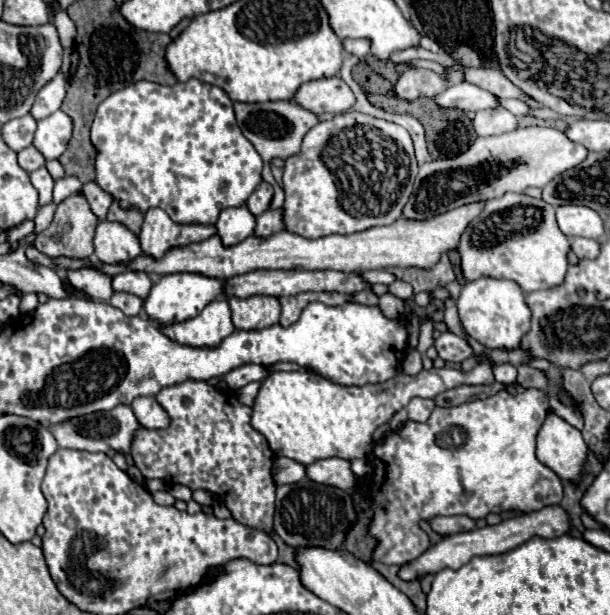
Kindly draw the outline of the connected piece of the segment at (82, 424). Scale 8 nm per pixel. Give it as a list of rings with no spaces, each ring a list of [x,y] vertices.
[[[116,406],[108,412],[94,412],[92,416],[78,416],[72,420],[64,420],[64,424],[56,424],[50,428],[52,436],[56,438],[60,448],[72,448],[72,450],[88,450],[88,452],[130,452],[130,442],[134,438],[134,432],[140,428],[134,412],[130,406]]]

